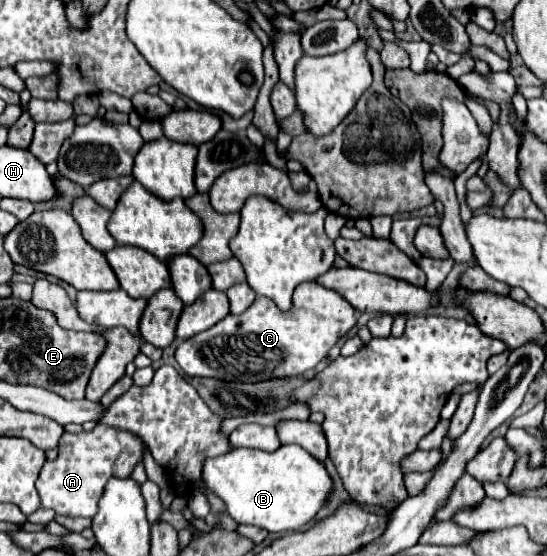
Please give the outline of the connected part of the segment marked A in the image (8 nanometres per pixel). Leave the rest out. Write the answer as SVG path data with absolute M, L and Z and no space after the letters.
M98 423L92 431L82 431L82 433L64 433L64 437L60 439L60 449L58 449L58 459L56 461L46 461L46 465L40 471L40 477L36 481L36 489L40 493L42 499L42 507L44 509L52 509L56 515L62 517L84 517L91 518L98 511L98 499L104 491L106 481L116 475L116 477L126 477L132 473L136 461L142 459L142 439L130 431L122 431L116 427L108 427Z

